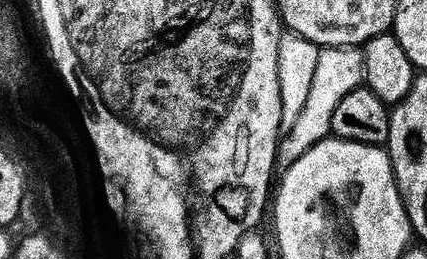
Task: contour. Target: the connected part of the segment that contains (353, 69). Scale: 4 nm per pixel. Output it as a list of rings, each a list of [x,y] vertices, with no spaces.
[[[325,47],[317,57],[317,71],[313,73],[313,85],[309,88],[309,101],[305,101],[305,109],[301,117],[297,117],[297,125],[286,132],[280,142],[277,163],[280,168],[292,167],[309,149],[331,135],[333,113],[337,113],[337,105],[349,97],[349,93],[360,90],[364,86],[363,53],[357,47]]]

